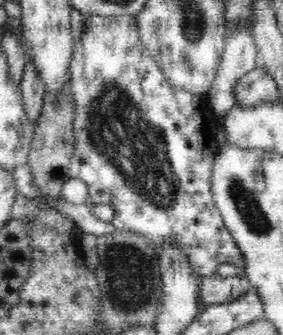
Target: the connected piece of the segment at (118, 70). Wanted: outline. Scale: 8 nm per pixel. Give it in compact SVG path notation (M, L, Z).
M90 17L85 18L86 26L83 27L82 37L77 43L73 59L70 61L70 91L73 94L75 106L75 148L69 161L68 170L71 178L79 178L85 182L89 188L89 200L92 205L109 205L114 210L113 226L115 229L127 230L131 233L138 233L143 237L148 237L156 244L161 244L167 239L174 238L174 243L187 256L190 266L197 271L199 278L215 275L218 265L221 263L231 263L236 267L244 268L244 259L242 251L235 243L231 232L226 228L222 215L214 204L212 196L212 163L215 154L214 134L220 122L213 110L205 101L197 98L187 90L173 87L165 77L162 69L156 61L149 55L146 49L143 49L143 42L140 41L139 28L137 27L136 17L103 18Z

